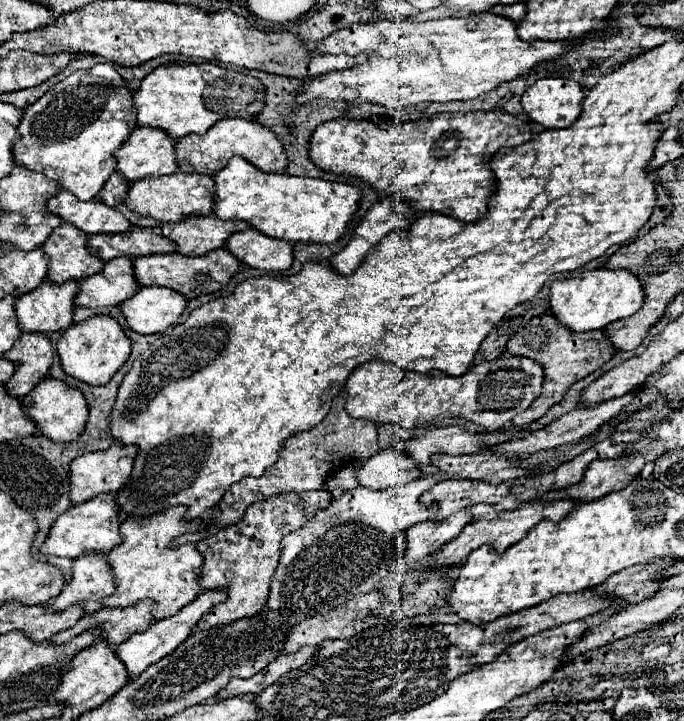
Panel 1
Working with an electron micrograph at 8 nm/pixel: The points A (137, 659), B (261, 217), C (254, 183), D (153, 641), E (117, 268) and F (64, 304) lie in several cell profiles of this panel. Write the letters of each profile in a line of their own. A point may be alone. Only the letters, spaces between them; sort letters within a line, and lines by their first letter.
A D
B C
E
F

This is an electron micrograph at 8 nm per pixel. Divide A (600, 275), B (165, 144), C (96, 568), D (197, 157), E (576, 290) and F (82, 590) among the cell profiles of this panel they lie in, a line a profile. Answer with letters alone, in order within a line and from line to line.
A E
B
C F
D

